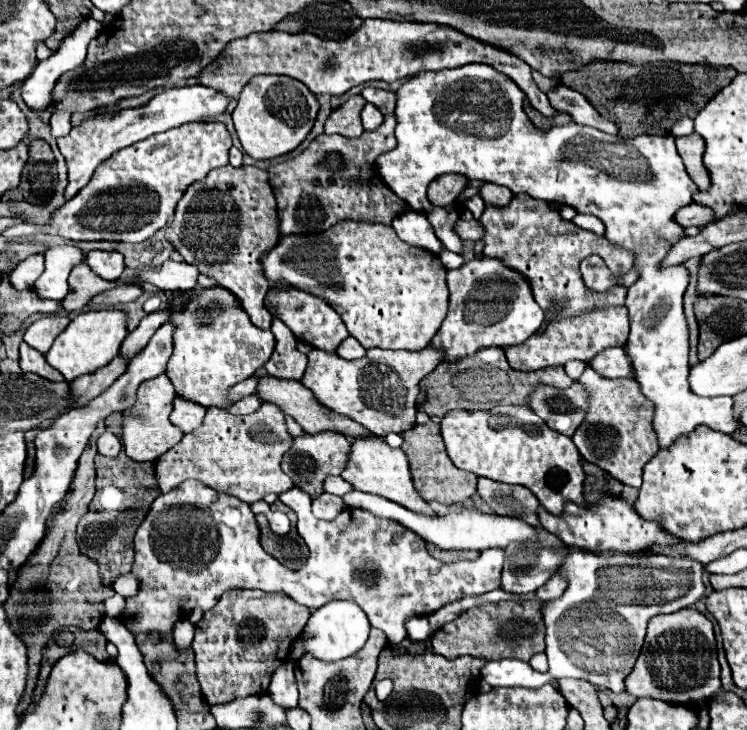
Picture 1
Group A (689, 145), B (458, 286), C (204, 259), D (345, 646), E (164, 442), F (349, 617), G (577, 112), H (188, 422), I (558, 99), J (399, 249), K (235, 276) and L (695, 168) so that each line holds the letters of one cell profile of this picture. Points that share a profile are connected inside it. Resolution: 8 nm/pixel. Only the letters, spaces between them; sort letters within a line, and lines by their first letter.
A L
B
C K
D F
E
G I
H
J

